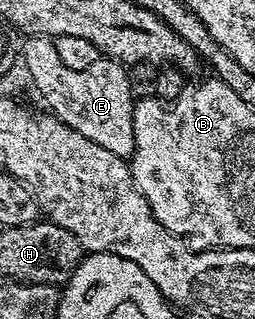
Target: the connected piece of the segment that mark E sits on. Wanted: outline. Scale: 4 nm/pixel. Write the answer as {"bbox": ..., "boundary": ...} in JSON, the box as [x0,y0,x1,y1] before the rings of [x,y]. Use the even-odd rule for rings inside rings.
{"bbox":[21,36,135,159],"boundary":[[[28,36],[21,45],[21,65],[27,68],[39,97],[46,108],[60,121],[73,127],[85,139],[93,139],[105,151],[127,159],[135,151],[133,131],[133,111],[135,101],[129,91],[127,69],[118,61],[101,59],[85,71],[72,71],[61,63],[57,56],[57,47],[50,37]]]}

